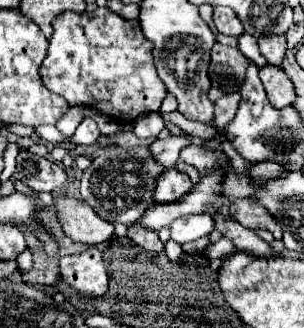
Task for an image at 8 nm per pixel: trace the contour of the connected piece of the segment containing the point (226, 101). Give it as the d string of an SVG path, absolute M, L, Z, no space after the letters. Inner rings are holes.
M228 93L214 103L214 125L218 129L224 129L232 121L232 117L238 111L238 103L240 103L238 93Z

